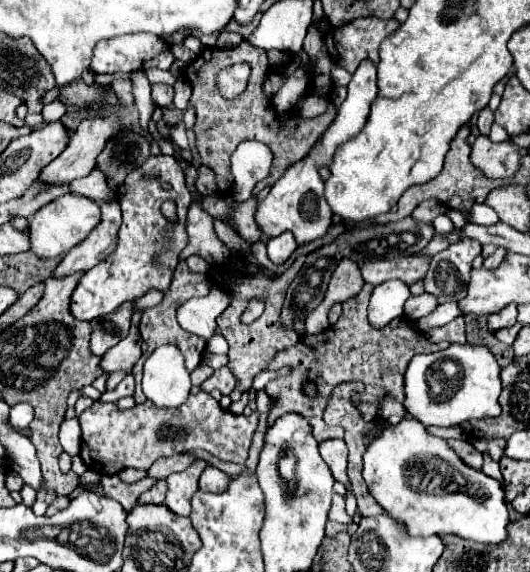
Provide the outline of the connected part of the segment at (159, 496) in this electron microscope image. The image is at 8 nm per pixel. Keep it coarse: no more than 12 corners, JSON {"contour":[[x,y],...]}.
{"contour":[[166,479],[140,495],[140,503],[162,503],[166,497]]}

